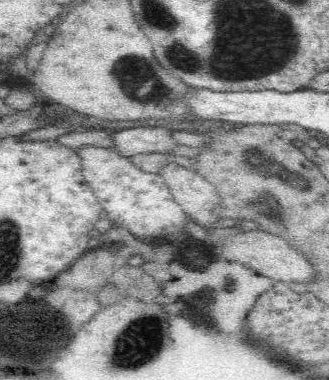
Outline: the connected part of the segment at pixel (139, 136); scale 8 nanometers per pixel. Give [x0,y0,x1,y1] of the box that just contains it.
[110,124,180,158]

